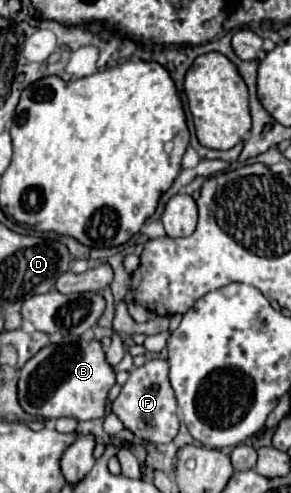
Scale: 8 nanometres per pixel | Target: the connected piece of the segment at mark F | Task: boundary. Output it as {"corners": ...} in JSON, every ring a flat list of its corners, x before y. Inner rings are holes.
{"corners":[[148,360,144,366,134,368,122,386,120,396,112,402,112,412,122,420,122,424,138,438,168,444,178,434,178,404,174,390,168,382,168,362,166,360]]}

